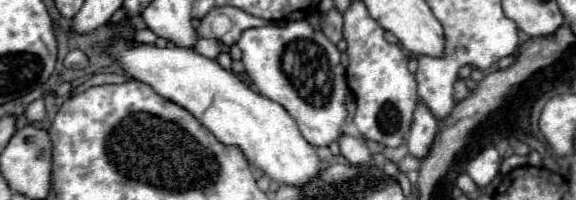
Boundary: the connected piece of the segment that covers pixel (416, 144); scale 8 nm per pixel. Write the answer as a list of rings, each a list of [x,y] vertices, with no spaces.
[[[419,101],[413,113],[413,123],[407,137],[409,153],[417,159],[427,155],[427,147],[431,147],[431,139],[435,137],[435,131],[437,131],[437,117],[429,111],[425,103]]]

